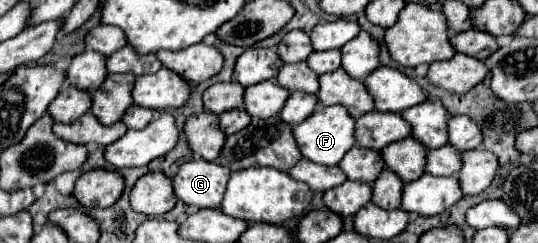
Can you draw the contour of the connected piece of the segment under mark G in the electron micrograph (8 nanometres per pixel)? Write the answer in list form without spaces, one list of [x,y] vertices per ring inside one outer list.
[[[195,158],[183,162],[173,178],[173,188],[179,200],[197,208],[219,208],[231,170],[217,162]]]

